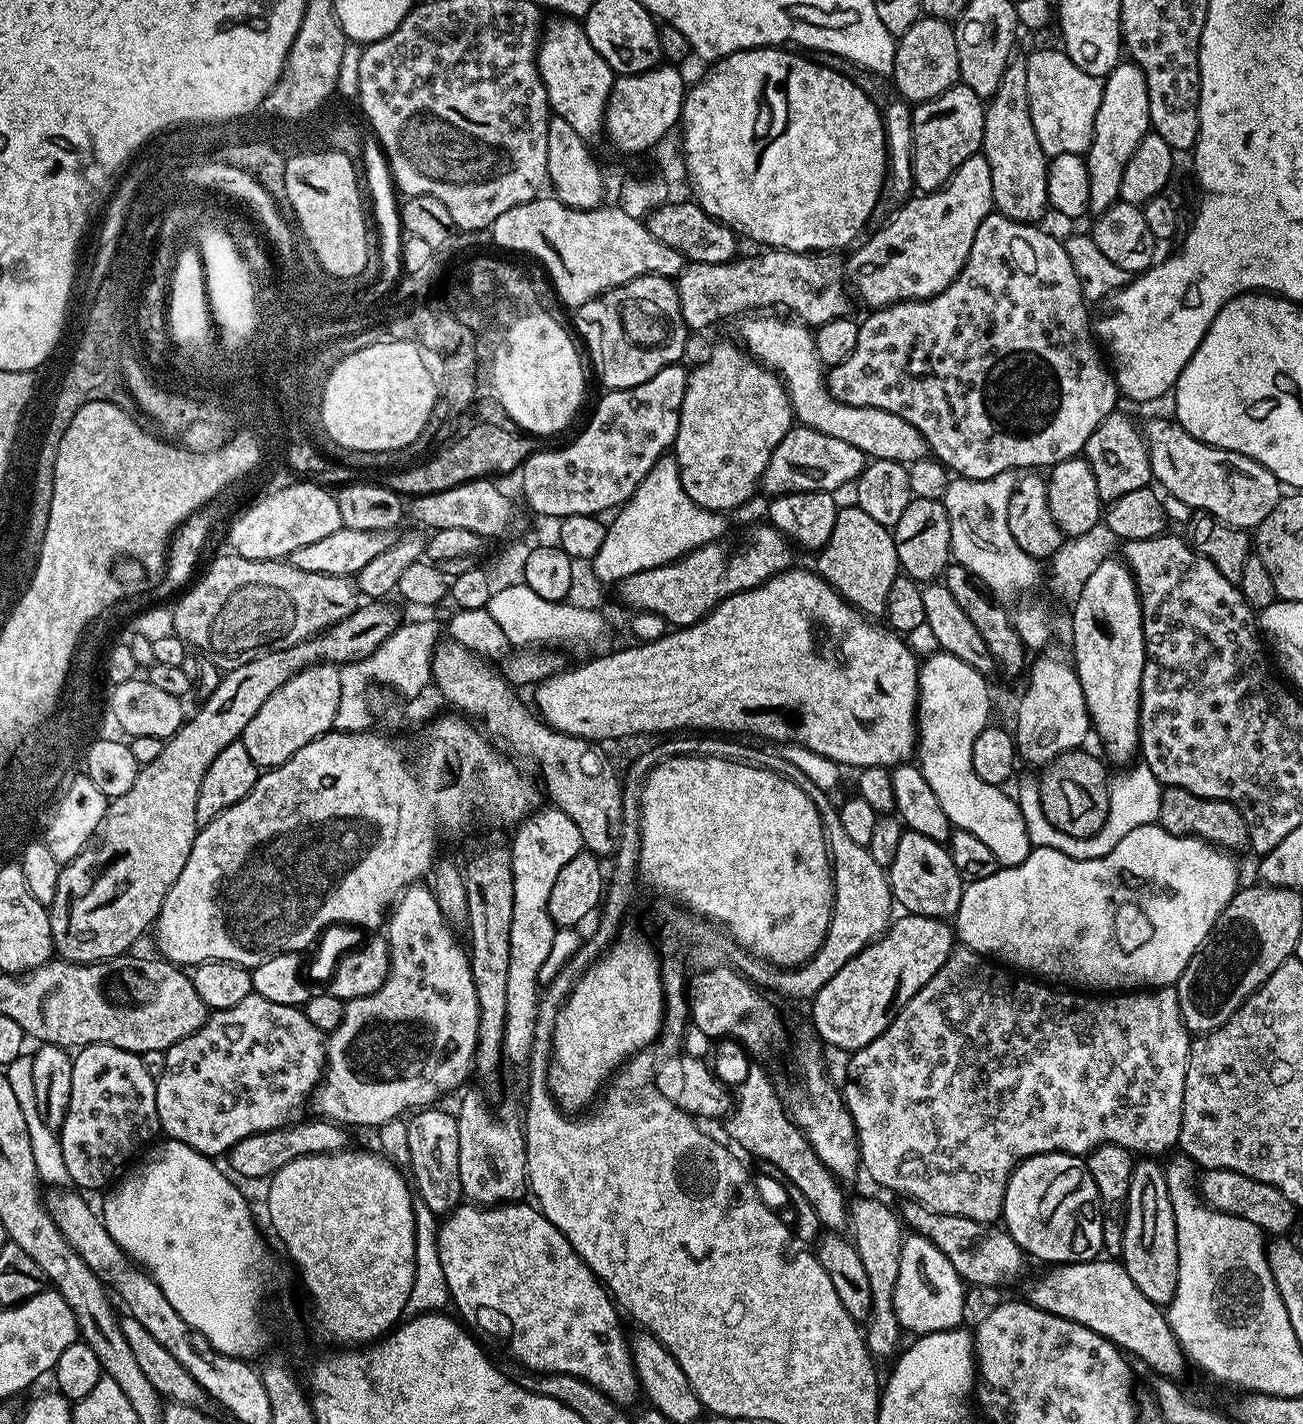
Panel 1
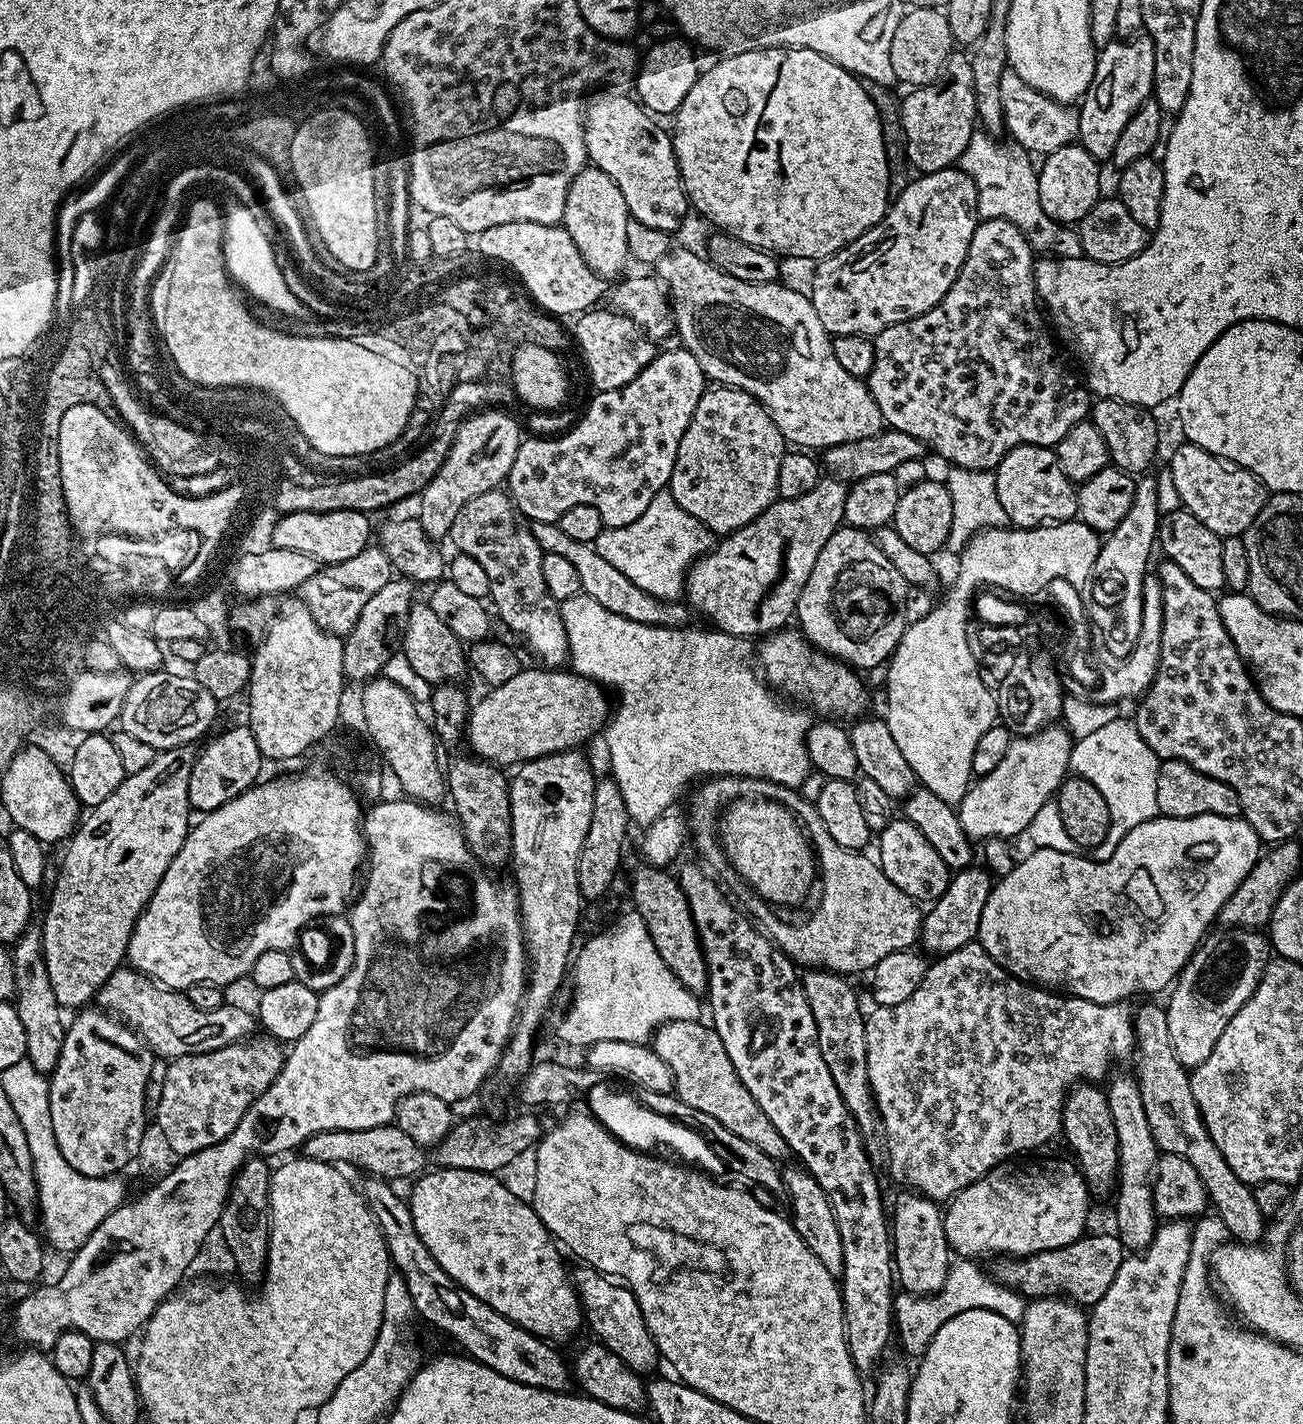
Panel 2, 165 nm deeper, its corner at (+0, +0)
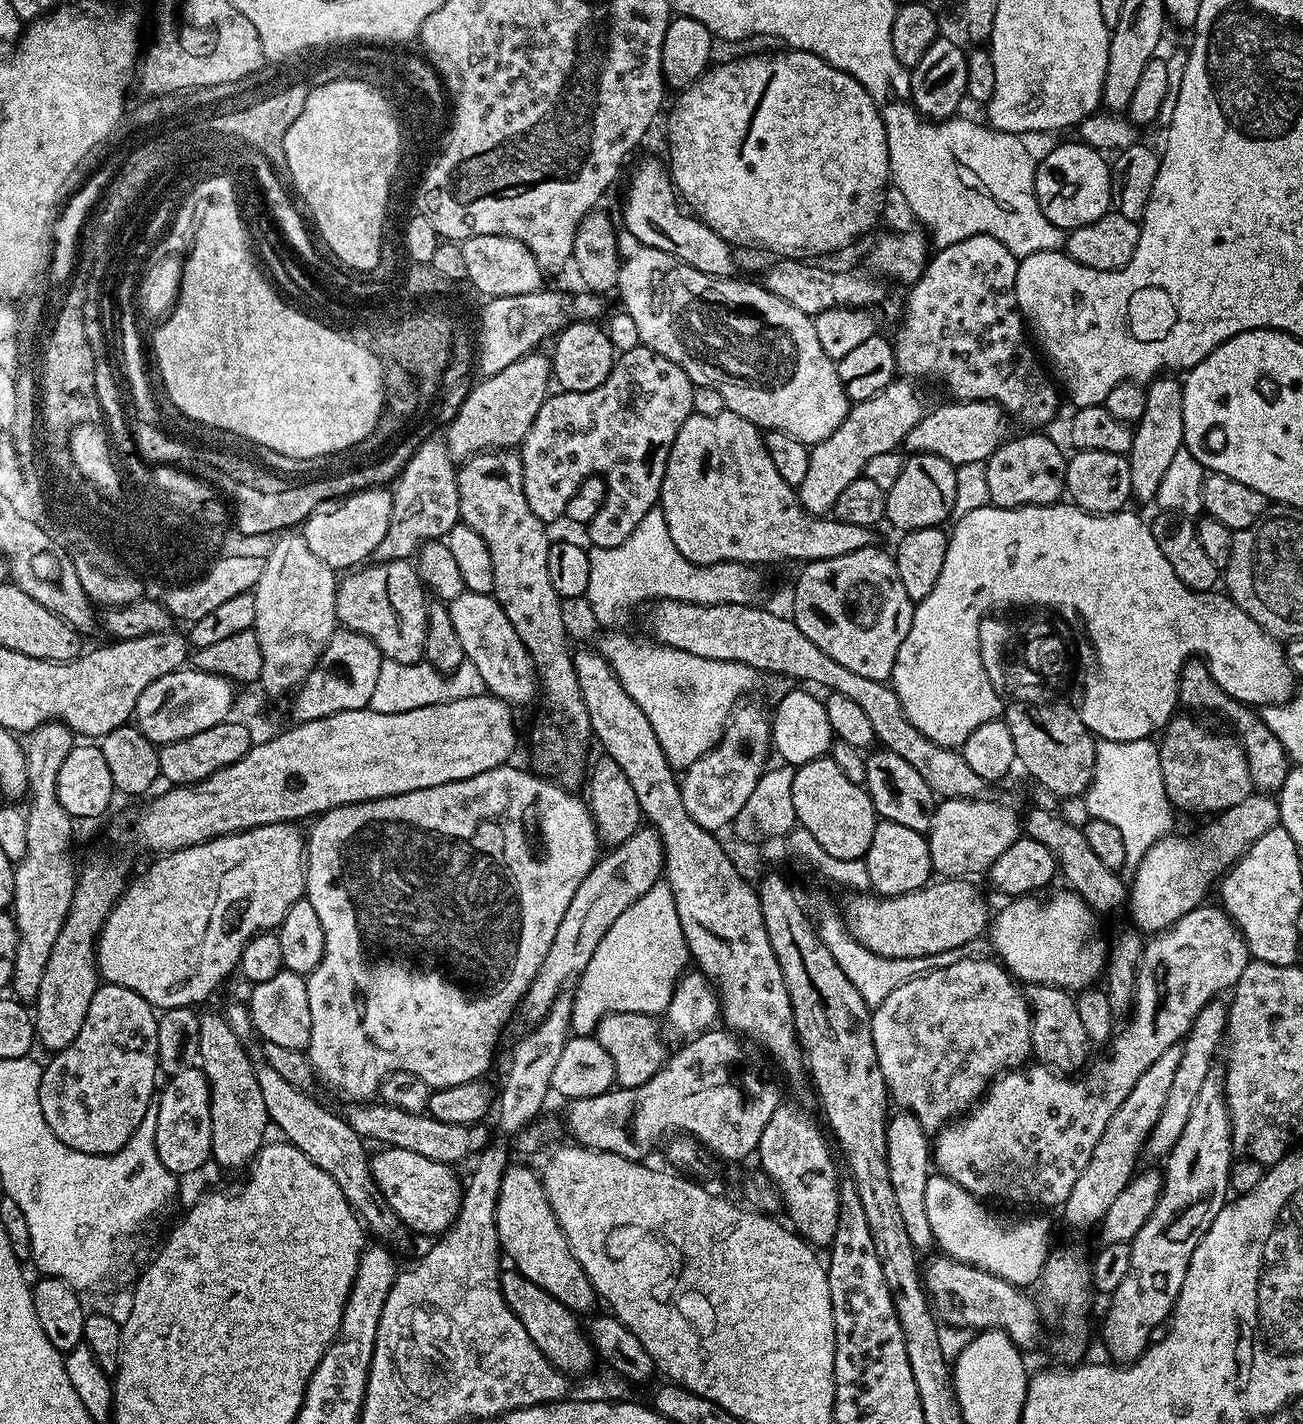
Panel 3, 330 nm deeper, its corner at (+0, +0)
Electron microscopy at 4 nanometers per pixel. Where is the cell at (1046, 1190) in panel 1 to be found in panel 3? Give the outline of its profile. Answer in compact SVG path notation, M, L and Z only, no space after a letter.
M929 1175L926 1182L926 1219L930 1221L935 1247L950 1259L1002 1278L1021 1290L1027 1289L1027 1284L1035 1285L1050 1251L1047 1222L1040 1216L1015 1220L1012 1216L999 1216L988 1208L991 1207L985 1201L962 1190L950 1178Z

